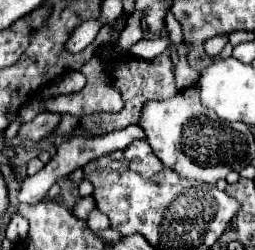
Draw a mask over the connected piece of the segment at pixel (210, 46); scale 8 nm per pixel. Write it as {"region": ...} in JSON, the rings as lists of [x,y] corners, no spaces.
{"region":[[[227,35],[215,36],[205,42],[204,48],[208,54],[216,57],[220,54],[225,45],[229,42]]]}

